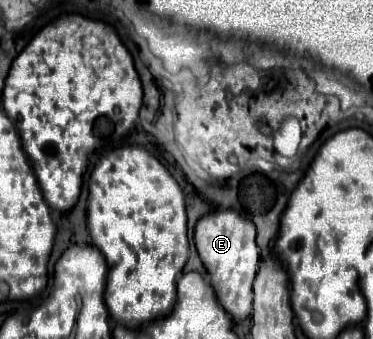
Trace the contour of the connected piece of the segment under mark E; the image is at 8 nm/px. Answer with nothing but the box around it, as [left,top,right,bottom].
[194,208,260,320]

